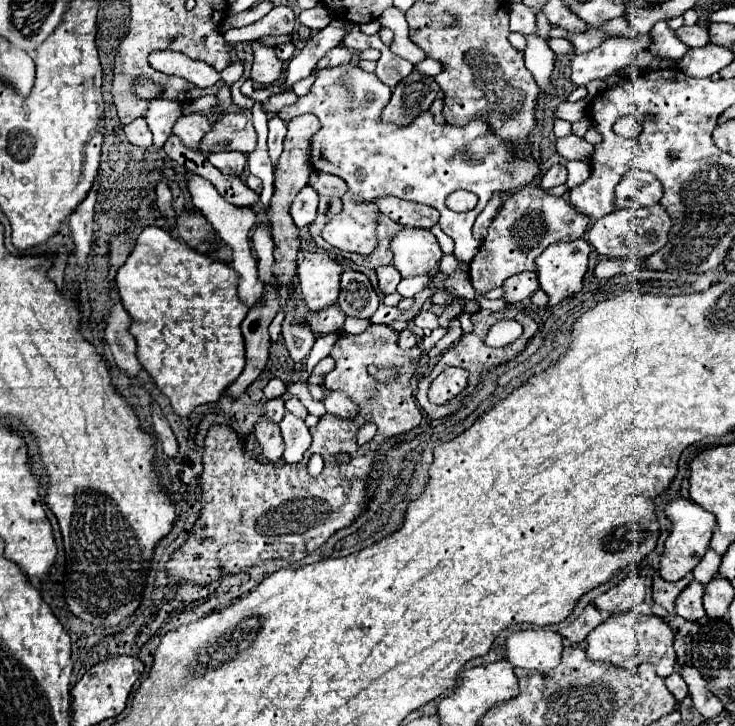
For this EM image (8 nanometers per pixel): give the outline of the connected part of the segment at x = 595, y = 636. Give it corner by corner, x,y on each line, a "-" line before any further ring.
633,610
625,614
613,614
605,622
601,622
595,630
591,630
591,634
587,636
587,656
589,660
601,660
629,670
647,662
657,668
657,674
661,678
667,678
671,672
677,670
673,650
673,630
659,616
635,614

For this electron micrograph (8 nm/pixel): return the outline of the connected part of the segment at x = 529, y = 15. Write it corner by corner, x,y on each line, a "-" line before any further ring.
511,4
509,14
511,14
511,22
509,22
511,32
519,32
523,36
529,36
529,34
535,34
537,32
535,14
525,4

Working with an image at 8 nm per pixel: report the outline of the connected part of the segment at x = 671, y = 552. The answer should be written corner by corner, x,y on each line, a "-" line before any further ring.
671,500
665,508
667,516
671,518
671,524
673,524
673,530
665,542
665,556
661,558
661,568
659,568
659,574
663,580
669,580
669,582
677,582
681,580
685,574
689,574
703,558
703,554
707,552
709,548
709,542
711,542
711,536
715,532
715,516
703,508
699,508
695,502
689,502
689,500

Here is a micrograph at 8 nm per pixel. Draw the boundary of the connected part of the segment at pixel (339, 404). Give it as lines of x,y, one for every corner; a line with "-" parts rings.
327,390
327,396
325,396
323,404
325,404
325,408
331,416
339,416
343,420
351,420
359,414
357,404
353,404
353,400
349,400
349,396
345,392

